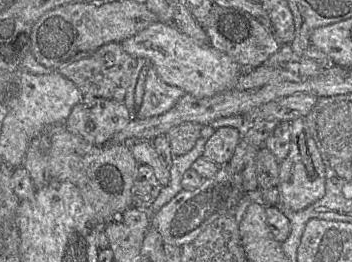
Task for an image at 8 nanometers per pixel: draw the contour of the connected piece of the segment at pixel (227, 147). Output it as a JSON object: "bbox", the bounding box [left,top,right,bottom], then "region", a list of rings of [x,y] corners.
{"bbox":[202,127,243,166],"region":[[[222,127],[206,141],[202,157],[221,166],[228,164],[243,134],[234,127]]]}

